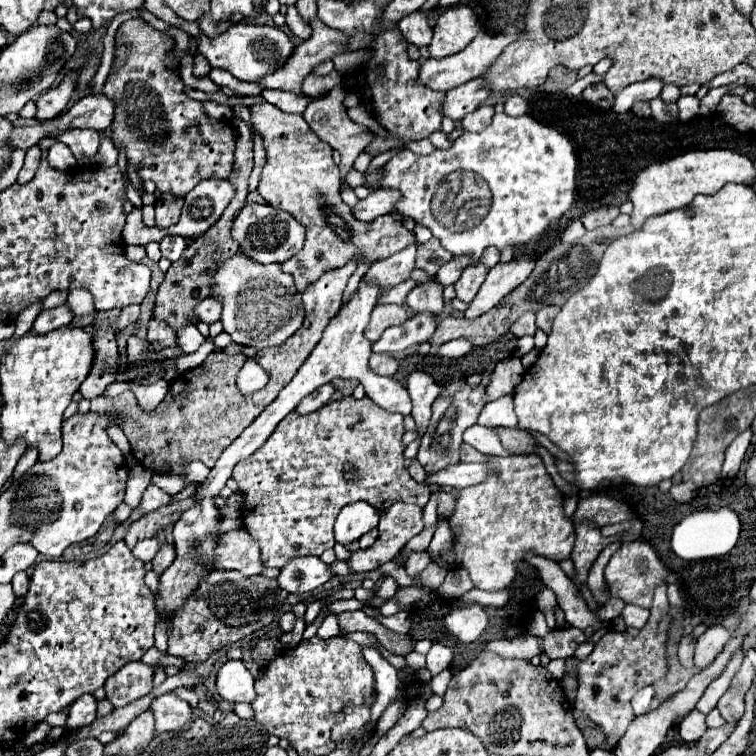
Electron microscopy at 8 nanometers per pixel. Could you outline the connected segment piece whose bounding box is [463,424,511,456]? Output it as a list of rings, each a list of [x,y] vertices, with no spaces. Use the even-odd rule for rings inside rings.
[[[475,424],[475,426],[471,426],[471,428],[465,430],[463,442],[471,444],[475,450],[479,450],[483,454],[499,454],[499,456],[511,454],[511,452],[507,452],[501,446],[497,434],[491,428],[485,428],[485,426],[479,426],[479,424]]]

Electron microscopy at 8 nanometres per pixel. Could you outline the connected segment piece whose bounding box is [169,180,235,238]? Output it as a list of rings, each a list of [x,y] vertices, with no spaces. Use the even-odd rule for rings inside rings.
[[[203,180],[187,196],[181,218],[169,228],[169,234],[197,238],[209,230],[233,198],[233,186],[227,180]]]

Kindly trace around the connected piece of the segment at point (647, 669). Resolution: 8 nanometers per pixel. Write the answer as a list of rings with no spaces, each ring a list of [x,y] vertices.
[[[657,584],[653,604],[651,604],[651,616],[643,630],[637,636],[631,636],[627,632],[615,632],[609,630],[603,634],[597,642],[589,658],[567,658],[565,660],[565,674],[561,682],[567,676],[573,676],[577,682],[575,698],[569,702],[571,708],[585,712],[605,734],[605,744],[613,750],[621,736],[625,734],[627,726],[633,722],[635,714],[631,708],[631,698],[637,690],[655,684],[659,678],[667,672],[667,658],[665,658],[665,644],[667,634],[657,634],[657,622],[667,612],[669,600],[667,600],[667,588],[665,584]]]

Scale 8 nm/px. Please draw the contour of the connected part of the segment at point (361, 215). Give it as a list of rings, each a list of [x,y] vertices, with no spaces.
[[[373,190],[365,200],[359,200],[359,204],[353,208],[353,216],[363,220],[363,222],[371,222],[377,216],[383,214],[393,214],[395,212],[395,204],[401,200],[401,192],[399,190]]]

